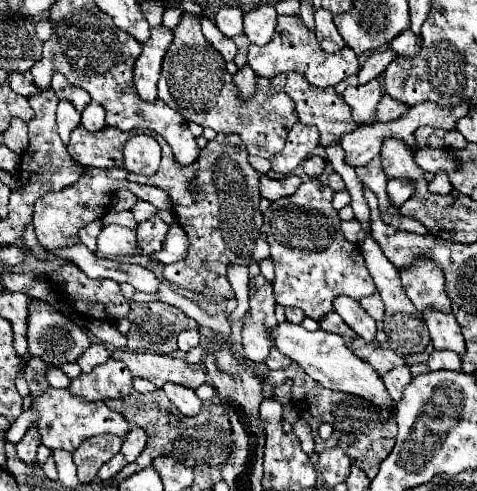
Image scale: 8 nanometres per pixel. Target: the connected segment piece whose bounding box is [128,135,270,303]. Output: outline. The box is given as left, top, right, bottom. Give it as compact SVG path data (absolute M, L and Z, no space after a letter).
M154 135L154 139L162 147L160 169L152 177L128 175L128 179L132 183L154 185L166 191L172 199L172 213L178 219L178 225L188 225L182 227L190 241L188 255L180 263L166 265L164 279L176 287L204 295L210 303L232 299L234 293L226 279L228 263L250 265L270 257L270 249L262 233L262 213L258 209L260 175L250 167L248 153L244 151L244 143L238 135L218 135L206 145L200 161L188 167L180 167L172 161L172 151L160 135Z

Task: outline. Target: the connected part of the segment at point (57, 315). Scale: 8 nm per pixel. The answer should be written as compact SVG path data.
M32 299L28 303L28 353L32 357L40 357L48 365L60 367L64 363L76 361L88 347L88 335L72 319L66 319L56 307L40 299Z

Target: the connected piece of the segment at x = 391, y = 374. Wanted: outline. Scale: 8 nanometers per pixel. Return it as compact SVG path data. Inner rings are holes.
M408 365L398 367L398 369L390 369L386 375L382 375L382 381L384 381L384 385L386 385L386 389L394 401L400 401L402 389L408 385L410 379L412 379L412 375L410 375Z

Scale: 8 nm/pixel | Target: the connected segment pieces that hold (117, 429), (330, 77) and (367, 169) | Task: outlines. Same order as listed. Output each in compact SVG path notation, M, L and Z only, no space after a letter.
M46 389L44 393L40 393L40 397L36 397L36 401L32 403L32 407L28 411L24 411L16 419L16 423L8 429L8 433L6 433L8 441L18 443L32 425L36 425L36 429L40 433L42 445L46 445L50 451L66 449L70 453L74 453L80 447L82 441L86 441L86 439L90 439L94 435L112 433L116 437L126 439L126 435L130 431L128 421L120 413L108 409L104 405L104 401L90 403L84 397L76 397L76 395L72 395L72 393L64 391L64 389Z
M296 15L292 17L278 17L276 33L268 45L250 45L248 47L248 65L258 77L272 79L278 73L284 71L298 71L302 73L312 85L316 87L334 87L336 83L344 81L350 75L356 75L360 71L356 53L350 47L340 49L338 53L326 53L320 49L316 41L316 33L310 31L304 21Z
M375 157L364 167L357 167L355 170L360 181L376 193L380 211L398 215L398 209L392 209L392 205L388 205L388 195L386 195L386 183L388 183L388 179L384 177L380 157Z

